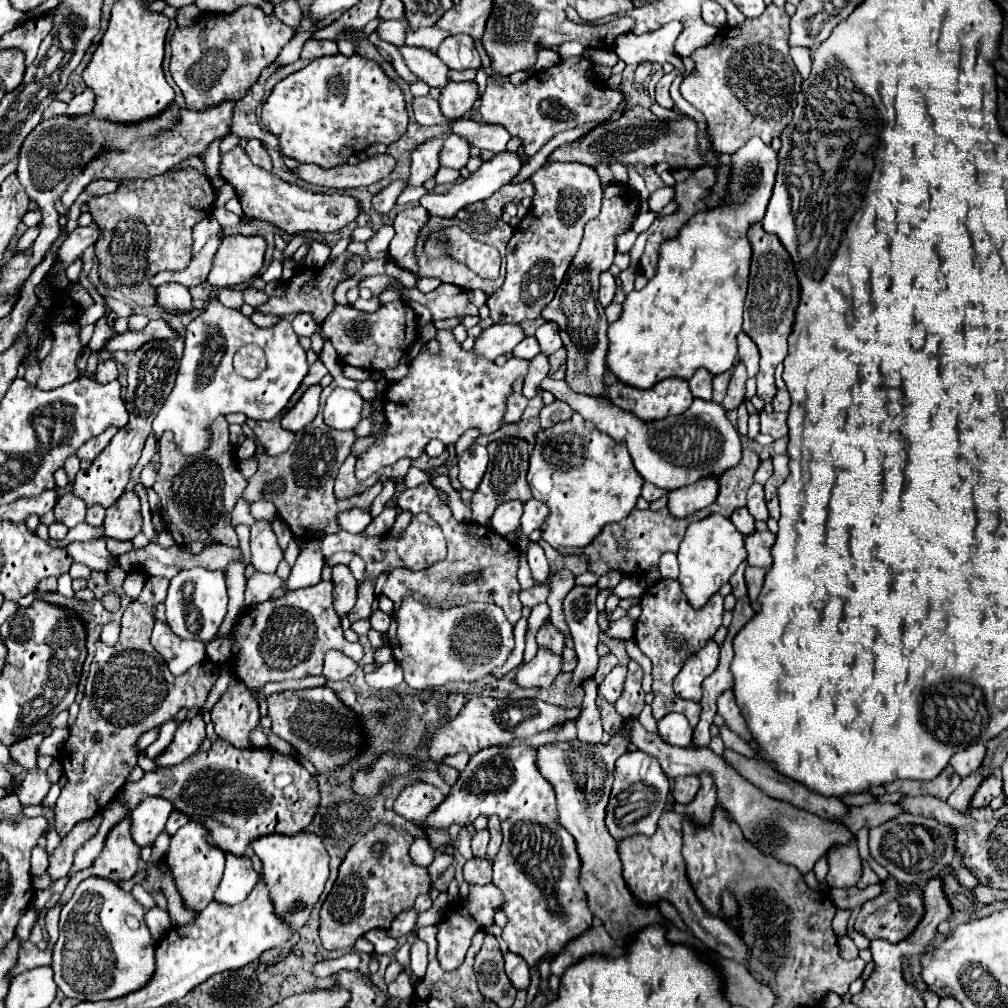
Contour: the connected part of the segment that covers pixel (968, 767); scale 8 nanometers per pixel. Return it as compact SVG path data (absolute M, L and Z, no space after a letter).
M980 742L980 744L972 744L972 746L968 746L966 750L956 752L956 754L950 758L950 764L952 764L952 768L964 778L964 776L968 776L970 772L974 772L974 770L982 764L984 754L986 754L986 748L984 748L982 742Z

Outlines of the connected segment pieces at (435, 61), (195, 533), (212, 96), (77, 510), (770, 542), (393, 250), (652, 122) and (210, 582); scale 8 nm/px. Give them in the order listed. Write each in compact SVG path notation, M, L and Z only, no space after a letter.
M408 44L400 46L398 50L414 76L424 80L428 86L444 88L444 84L448 82L448 78L446 78L448 68L444 68L444 64L440 62L440 58L434 52L416 48L416 46L408 46Z
M218 416L210 428L212 428L212 442L204 452L196 456L184 456L174 444L172 432L164 432L158 450L162 466L156 476L154 492L160 496L162 518L178 546L186 546L196 540L206 542L210 538L216 538L226 546L238 548L238 536L232 528L230 516L238 498L246 488L246 480L238 470L234 470L236 454L234 446L228 442L226 418Z
M240 6L236 12L224 16L206 12L190 28L176 30L170 38L170 74L184 94L186 108L208 110L226 100L240 100L294 34L294 28L282 24L276 16L266 16L256 6Z
M64 492L58 498L54 506L54 522L74 528L76 524L84 522L84 516L86 516L86 504L78 496L72 496L72 492Z
M770 530L754 532L752 536L746 536L746 552L748 552L746 562L750 566L760 566L760 568L768 570L772 566L770 550L774 546L774 540L776 540L776 536Z
M422 206L406 208L394 220L396 236L390 242L390 256L400 268L408 272L418 272L418 260L416 260L414 248L416 248L420 230L426 224L428 224L428 212L424 212Z
M632 106L622 114L620 120L602 124L594 128L588 136L582 140L576 140L572 144L562 144L556 148L548 162L582 162L588 166L598 164L610 164L610 162L622 162L622 164L646 164L654 166L660 162L668 162L672 170L678 168L690 168L696 170L702 166L702 158L696 144L696 122L692 118L682 118L676 122L670 120L658 120L650 110Z
M190 568L182 570L176 578L170 580L168 596L166 596L166 622L170 630L186 640L202 640L208 642L216 636L228 606L228 592L224 582L224 572L206 570L206 568Z

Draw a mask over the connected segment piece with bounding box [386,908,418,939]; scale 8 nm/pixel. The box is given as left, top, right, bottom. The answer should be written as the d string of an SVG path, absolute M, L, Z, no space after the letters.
M415 909L401 912L392 922L390 928L386 930L388 936L398 939L401 936L408 935L417 920L418 912Z

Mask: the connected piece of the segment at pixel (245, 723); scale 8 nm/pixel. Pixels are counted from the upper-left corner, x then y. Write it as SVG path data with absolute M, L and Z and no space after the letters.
M232 672L230 684L222 698L212 708L212 722L216 734L236 748L248 748L248 734L260 722L258 702L248 692L248 686Z

